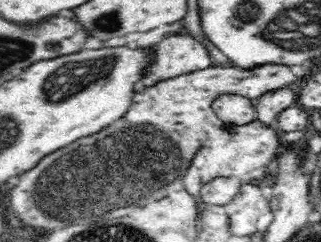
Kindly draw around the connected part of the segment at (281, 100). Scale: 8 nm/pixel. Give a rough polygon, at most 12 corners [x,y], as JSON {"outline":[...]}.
{"outline":[[289,87],[253,99],[257,118],[274,126],[298,96]]}

